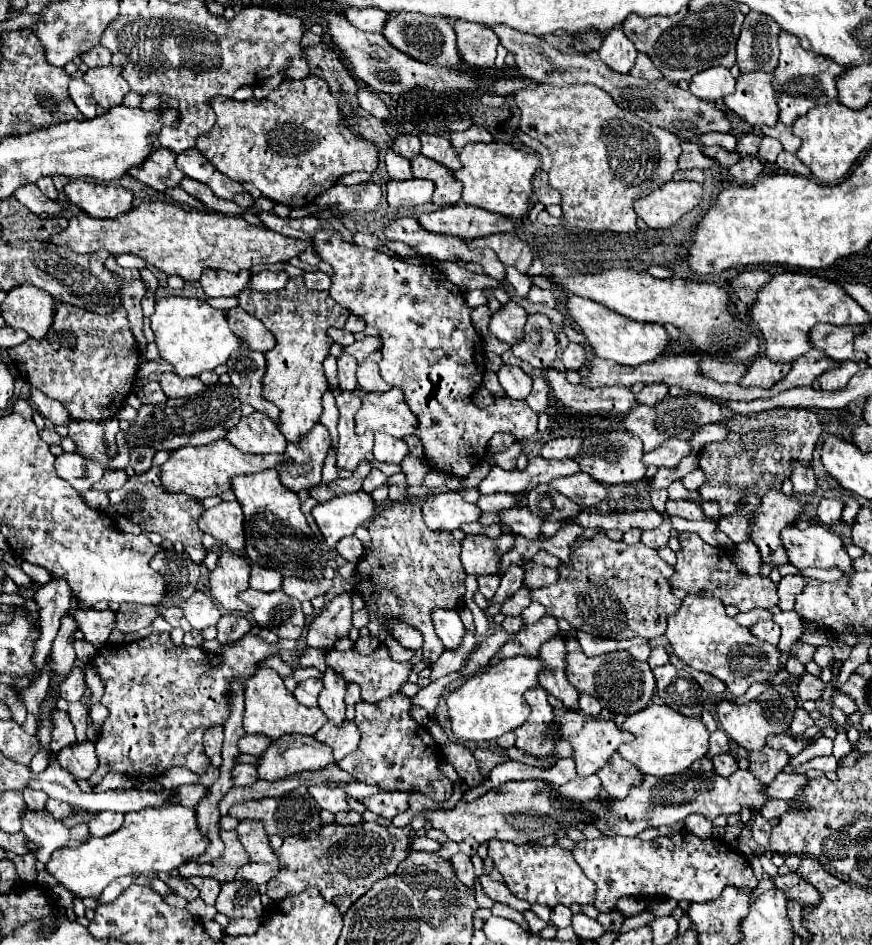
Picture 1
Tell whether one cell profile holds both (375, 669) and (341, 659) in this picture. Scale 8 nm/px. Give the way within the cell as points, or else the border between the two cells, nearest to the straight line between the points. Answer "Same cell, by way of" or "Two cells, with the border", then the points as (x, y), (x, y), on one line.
Same cell, by way of (359, 660)

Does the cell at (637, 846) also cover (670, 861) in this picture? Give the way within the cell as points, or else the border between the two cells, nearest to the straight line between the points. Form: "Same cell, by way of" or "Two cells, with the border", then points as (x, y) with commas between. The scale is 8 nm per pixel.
Same cell, by way of (666, 862)

